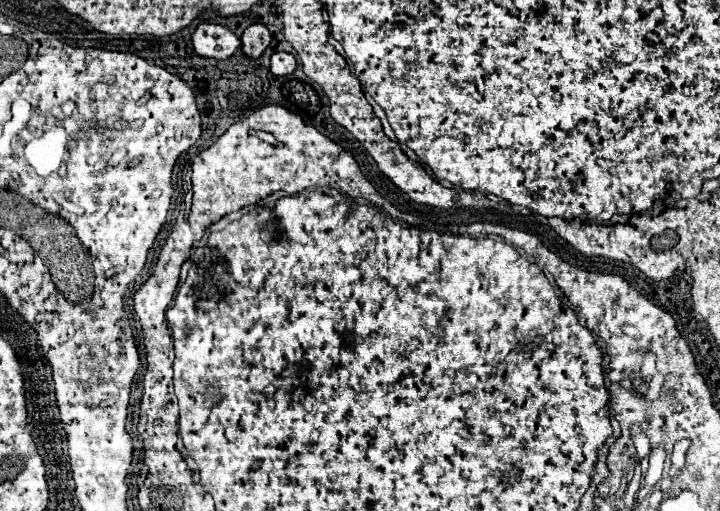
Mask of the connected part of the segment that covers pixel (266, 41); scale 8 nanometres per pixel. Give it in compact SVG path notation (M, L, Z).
M256 23L250 25L244 33L242 33L242 51L246 57L250 57L252 61L256 61L258 57L262 57L262 53L266 51L266 47L270 45L270 33L264 25Z

